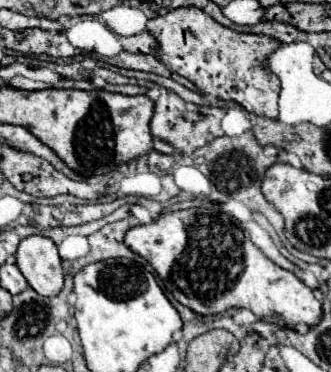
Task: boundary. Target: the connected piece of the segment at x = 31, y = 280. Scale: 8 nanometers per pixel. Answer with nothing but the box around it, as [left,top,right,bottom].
[16,236,64,296]

